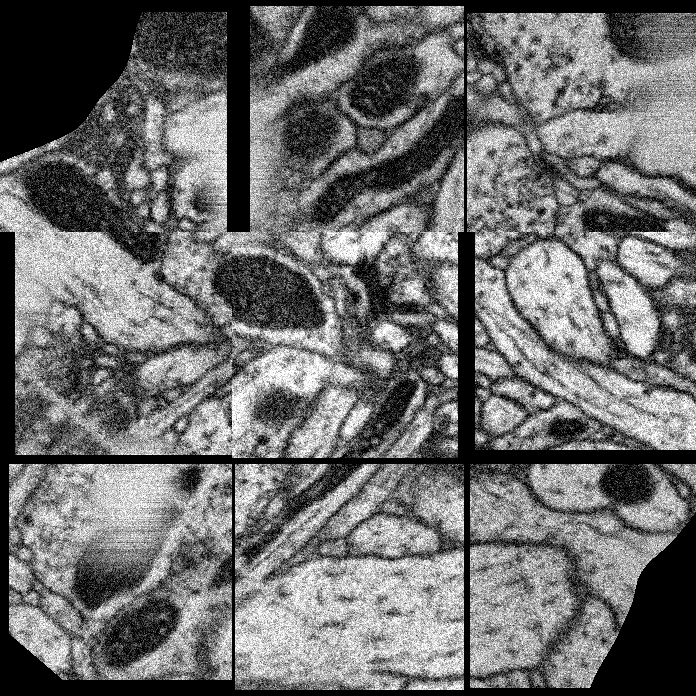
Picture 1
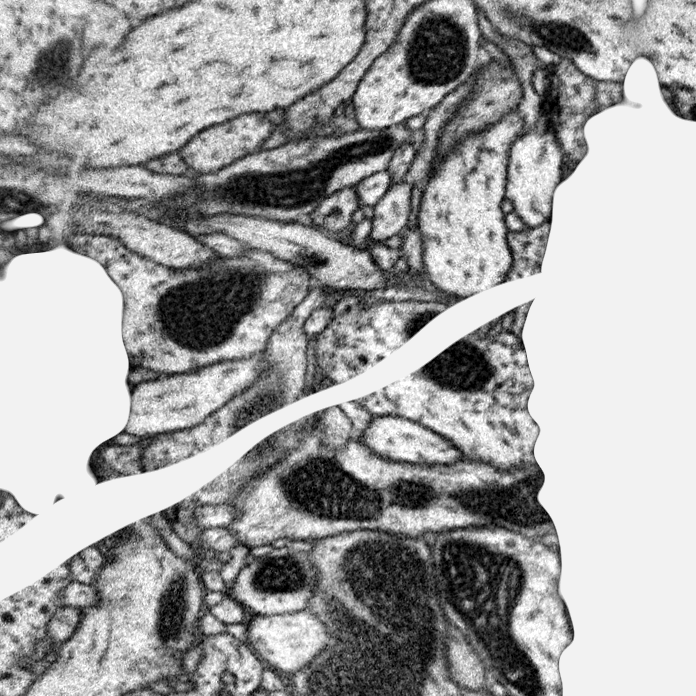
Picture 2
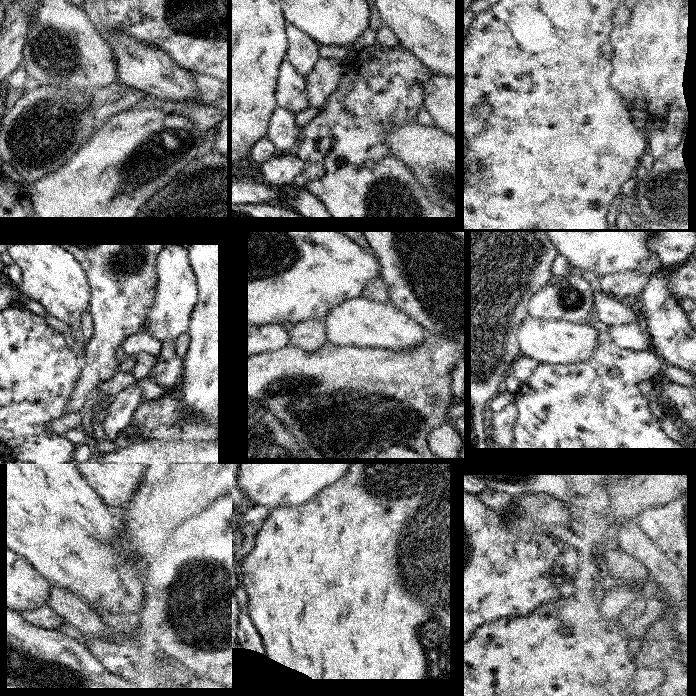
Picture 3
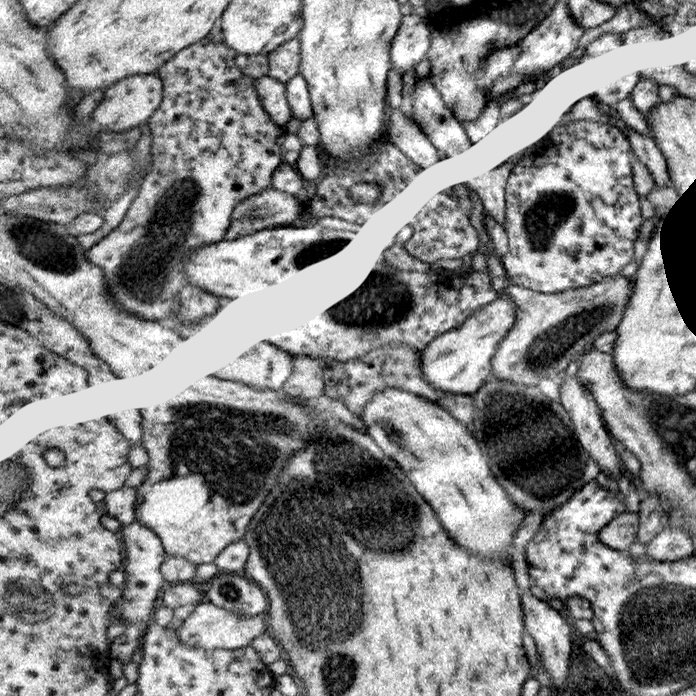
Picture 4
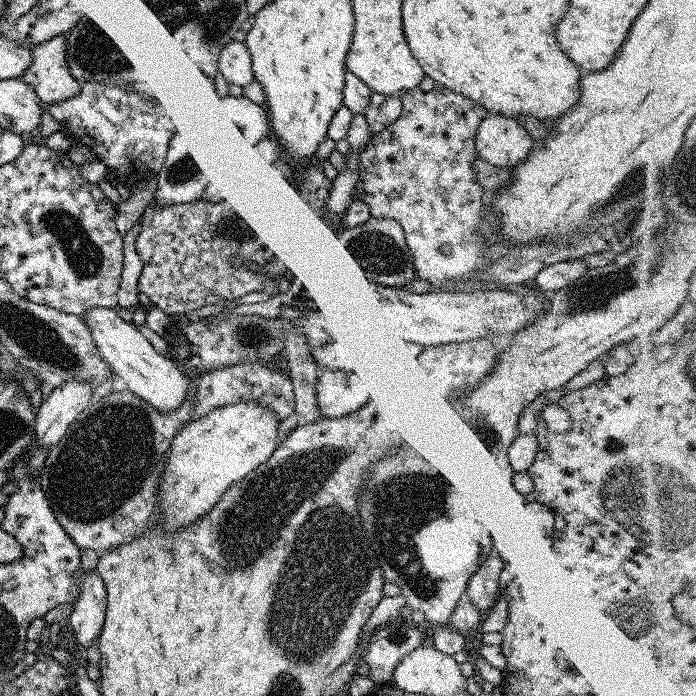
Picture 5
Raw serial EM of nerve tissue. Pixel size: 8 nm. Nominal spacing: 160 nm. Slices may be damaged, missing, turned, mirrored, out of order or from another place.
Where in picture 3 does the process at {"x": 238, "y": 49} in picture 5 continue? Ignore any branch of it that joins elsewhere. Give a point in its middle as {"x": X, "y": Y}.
{"x": 176, "y": 289}

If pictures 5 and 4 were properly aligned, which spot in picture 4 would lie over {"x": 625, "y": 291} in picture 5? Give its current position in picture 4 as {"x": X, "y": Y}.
{"x": 0, "y": 233}

